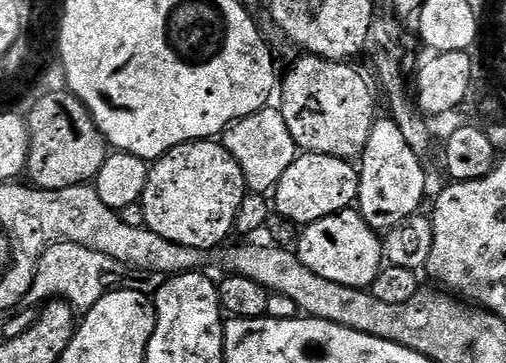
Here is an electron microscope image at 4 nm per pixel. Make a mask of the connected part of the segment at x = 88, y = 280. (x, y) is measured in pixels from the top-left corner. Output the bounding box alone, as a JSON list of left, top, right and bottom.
[26,244,166,310]

